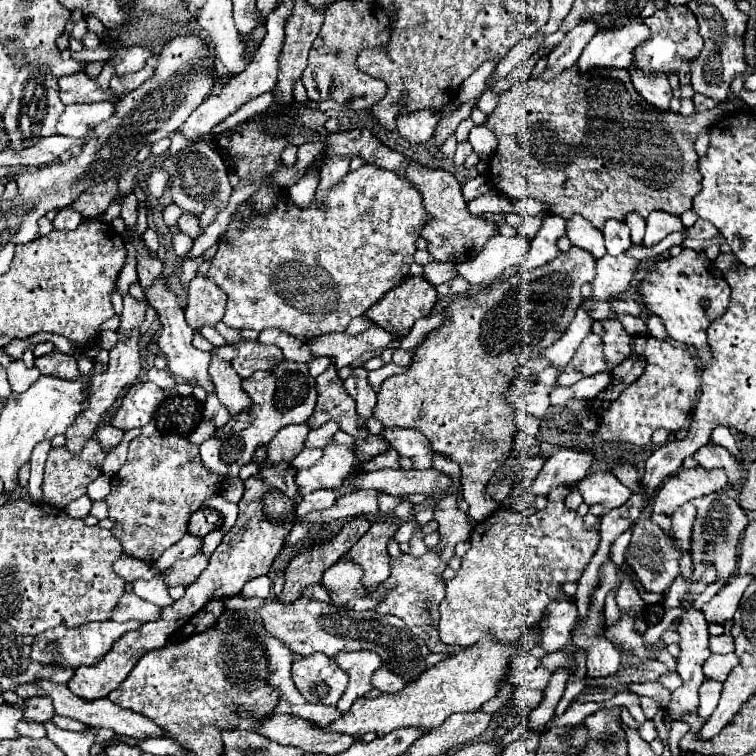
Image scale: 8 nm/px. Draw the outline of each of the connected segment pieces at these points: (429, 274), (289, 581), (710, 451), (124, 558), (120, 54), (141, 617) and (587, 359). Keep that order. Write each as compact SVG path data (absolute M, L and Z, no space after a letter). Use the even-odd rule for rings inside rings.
M434 261L434 263L428 263L428 265L424 267L424 279L428 279L428 283L435 288L440 285L440 283L452 279L452 277L456 277L456 269L454 269L454 263L452 263L452 261L448 261L448 263Z
M354 517L352 521L348 521L348 523L340 529L340 533L338 533L330 543L326 543L326 545L316 545L312 551L304 551L304 555L298 555L296 559L292 559L292 561L288 563L288 567L286 567L286 581L284 581L284 589L282 589L282 595L278 597L278 601L280 601L280 603L294 603L294 601L302 595L302 589L304 589L304 587L310 587L310 585L316 585L316 583L322 579L324 571L326 571L328 567L332 567L342 555L346 555L348 549L350 549L368 529L370 529L370 521L368 521L366 517Z
M708 443L704 445L700 451L696 451L694 459L704 467L704 469L716 469L716 467L724 467L728 471L730 477L730 485L734 485L736 481L740 481L742 477L742 465L720 445L716 443Z
M122 553L116 561L114 561L114 571L116 575L120 575L124 581L130 581L134 583L136 579L152 579L154 575L158 575L158 567L154 563L148 563L148 561L142 561L142 559L136 559L136 557L130 557L126 553Z
M122 47L116 51L114 55L114 63L116 63L116 75L124 75L124 73L132 73L132 71L140 71L142 67L148 65L152 53L146 51L144 47Z
M124 593L118 601L118 605L112 611L112 621L130 621L130 619L138 619L142 623L156 619L156 615L160 615L160 607L154 603L146 603L144 599L136 597L134 593Z
M592 333L576 349L576 355L568 363L568 367L564 367L564 371L560 373L558 385L570 387L576 381L590 377L594 373L600 373L604 369L606 369L606 359L604 359L604 353L602 353L602 339Z

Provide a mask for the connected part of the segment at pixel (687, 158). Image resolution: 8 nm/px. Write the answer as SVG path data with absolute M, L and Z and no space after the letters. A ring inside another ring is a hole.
M574 65L556 77L538 73L526 81L514 83L500 95L494 113L488 115L488 127L498 139L498 149L488 161L488 179L494 189L508 197L534 197L546 201L552 207L552 213L564 219L580 213L598 229L608 219L624 221L630 211L636 211L644 219L652 211L682 215L692 209L692 199L702 189L698 155L694 151L696 137L704 127L716 123L724 111L742 107L744 101L724 101L712 111L694 111L692 115L682 117L680 113L662 111L640 99L626 69L590 69L580 75Z

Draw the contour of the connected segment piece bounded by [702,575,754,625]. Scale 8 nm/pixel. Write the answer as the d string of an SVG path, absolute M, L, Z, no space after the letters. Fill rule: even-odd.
M744 575L744 577L734 577L726 587L722 587L704 607L702 613L706 613L706 621L708 623L718 623L724 625L726 621L732 619L732 615L738 609L740 597L744 593L744 589L750 585L754 577L752 575Z

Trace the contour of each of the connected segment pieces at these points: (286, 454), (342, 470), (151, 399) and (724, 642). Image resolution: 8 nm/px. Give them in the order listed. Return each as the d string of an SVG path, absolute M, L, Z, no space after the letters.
M298 423L298 425L288 425L284 429L280 429L272 441L266 445L266 453L268 453L268 461L270 465L276 465L280 461L292 461L302 449L304 449L304 439L308 435L308 427L306 423Z
M330 441L324 447L322 459L308 469L298 471L296 483L302 497L318 489L338 489L342 481L354 471L356 449L352 445L338 445Z
M136 383L128 389L126 397L122 399L120 409L116 411L114 419L112 419L112 427L122 429L122 431L130 431L134 427L146 425L152 419L152 413L156 411L156 407L160 405L160 401L166 395L162 393L162 389L154 383Z
M718 635L718 637L710 637L710 651L712 653L732 653L734 651L734 643L730 635Z

